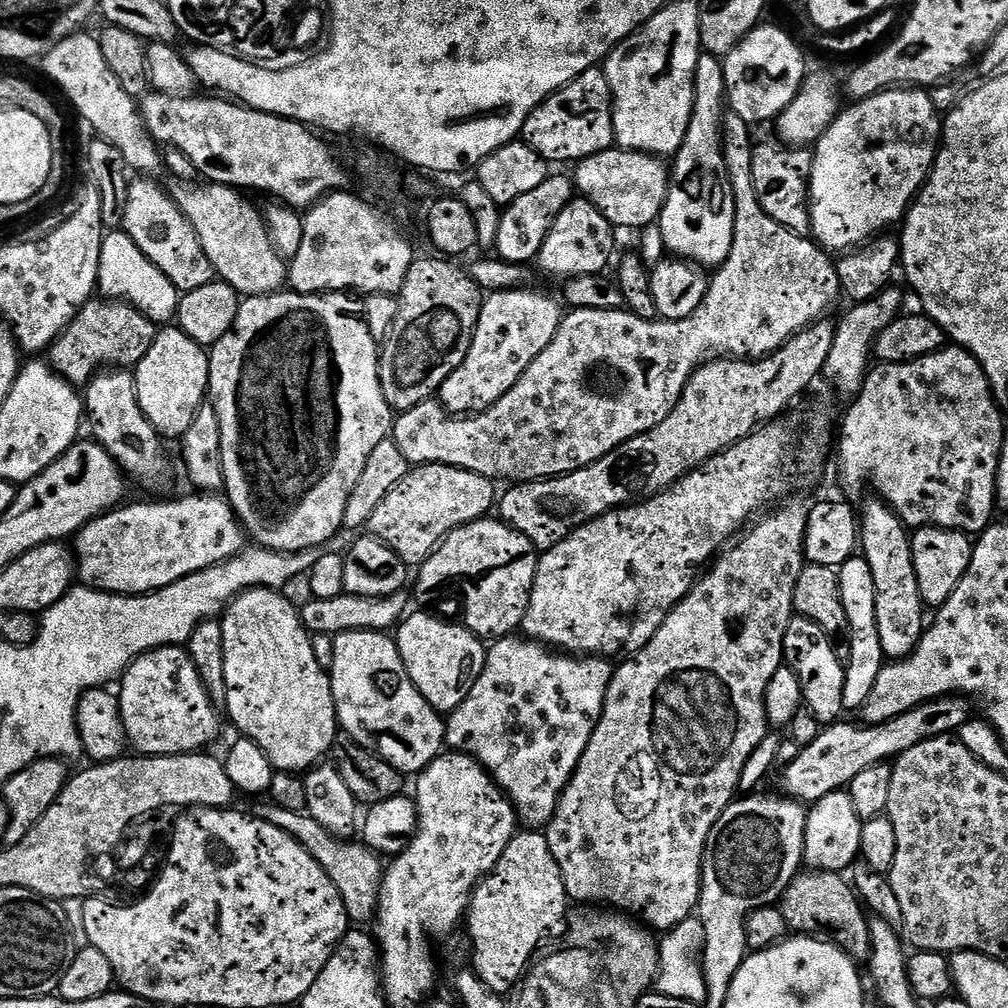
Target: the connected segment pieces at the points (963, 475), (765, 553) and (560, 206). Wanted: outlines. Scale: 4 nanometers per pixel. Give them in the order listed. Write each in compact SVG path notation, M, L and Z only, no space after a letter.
M945 346L939 352L911 360L905 364L877 363L864 378L864 386L860 395L851 401L852 409L844 416L844 425L840 428L840 480L848 488L860 488L867 480L877 488L879 499L896 511L896 516L909 529L915 530L925 526L938 528L954 528L968 534L979 534L993 523L992 512L996 506L996 471L998 458L1002 450L1002 438L1006 434L1002 409L992 395L992 387L988 384L986 374L979 362L971 354L959 346Z
M785 499L779 507L772 510L777 510L777 512L769 511L764 514L769 514L769 516L761 515L707 569L709 572L705 571L693 583L692 589L673 606L660 629L654 634L654 638L650 638L647 646L641 652L627 657L621 663L624 665L613 671L604 709L596 724L594 734L574 770L571 782L565 786L564 793L560 796L556 812L552 815L552 821L546 826L550 854L554 854L554 862L558 862L558 870L562 874L562 882L568 891L569 901L581 900L579 903L584 906L607 906L609 909L619 910L621 913L643 922L649 929L660 934L671 932L697 911L700 902L704 847L708 841L710 830L737 795L742 778L742 766L746 766L750 754L754 754L754 750L758 750L758 742L762 742L762 738L769 735L770 732L770 725L766 718L766 706L764 705L766 686L770 686L770 678L774 678L774 674L784 664L784 639L788 623L794 619L792 607L794 582L798 582L798 574L802 574L806 563L804 539L806 538L810 508L807 503L804 505L802 501L796 499Z
M549 174L542 186L522 194L514 203L507 205L501 211L498 222L498 234L494 245L494 252L497 257L511 264L531 265L542 250L542 242L546 242L546 234L554 226L558 214L574 199L574 184L571 179L564 176Z

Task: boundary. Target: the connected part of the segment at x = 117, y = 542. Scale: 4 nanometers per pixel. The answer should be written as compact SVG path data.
M220 494L192 495L196 496L160 500L157 504L125 503L81 528L74 537L74 568L79 583L85 588L95 588L98 592L113 592L115 596L147 596L190 574L226 562L244 551L246 533L227 499Z

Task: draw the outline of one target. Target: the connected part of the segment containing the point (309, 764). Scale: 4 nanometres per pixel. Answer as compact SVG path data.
M249 588L241 596L237 596L223 613L222 634L224 635L224 649L226 650L226 711L228 711L229 718L232 719L233 726L240 731L237 733L245 740L254 741L264 751L266 758L270 758L275 771L304 774L317 767L331 753L332 745L338 739L336 703L332 693L332 678L329 669L318 666L318 658L314 658L312 636L305 628L303 620L300 619L298 609L287 601L283 591L270 588Z

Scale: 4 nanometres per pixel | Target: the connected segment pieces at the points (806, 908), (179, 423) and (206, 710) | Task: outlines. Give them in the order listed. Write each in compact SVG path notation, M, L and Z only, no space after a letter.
M815 870L797 872L778 907L793 933L827 940L857 962L867 961L872 952L866 909L860 903L855 888L841 873Z
M178 326L161 327L154 338L154 346L150 346L150 354L146 354L146 358L136 365L134 375L142 414L150 418L154 430L164 438L183 438L186 430L190 430L190 422L194 422L194 414L198 414L208 396L208 352L205 345L194 342Z
M169 646L143 652L132 661L118 684L120 713L127 743L142 756L182 756L185 752L207 749L208 743L220 732L220 716L204 688L202 678L192 661L192 655L183 647Z

